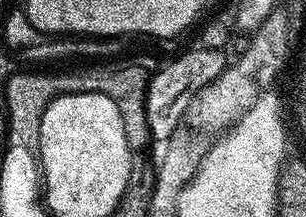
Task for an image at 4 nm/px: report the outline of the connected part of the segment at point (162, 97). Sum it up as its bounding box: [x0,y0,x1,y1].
[146,49,228,143]

